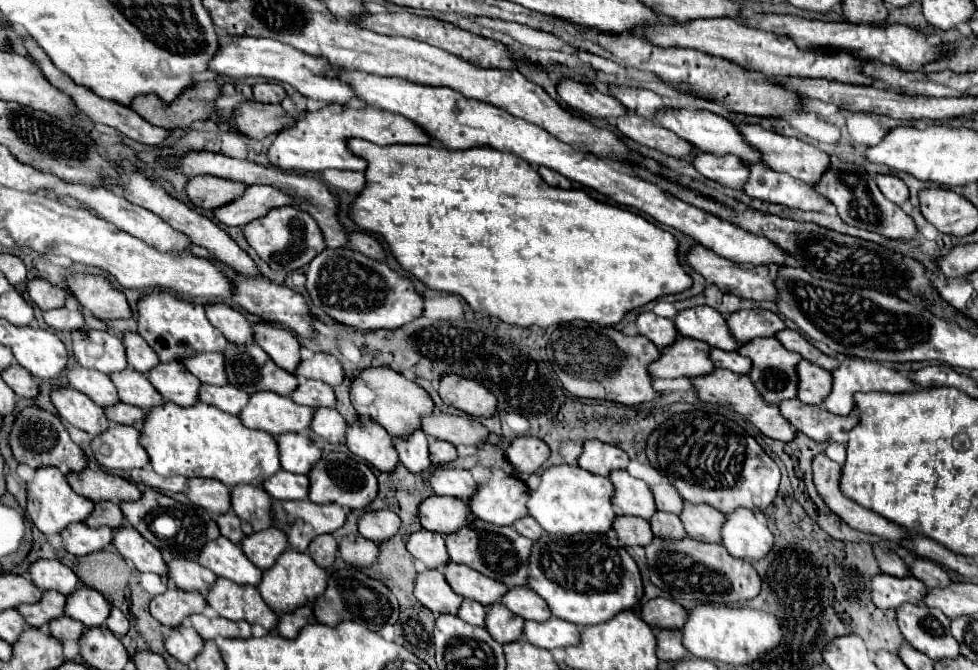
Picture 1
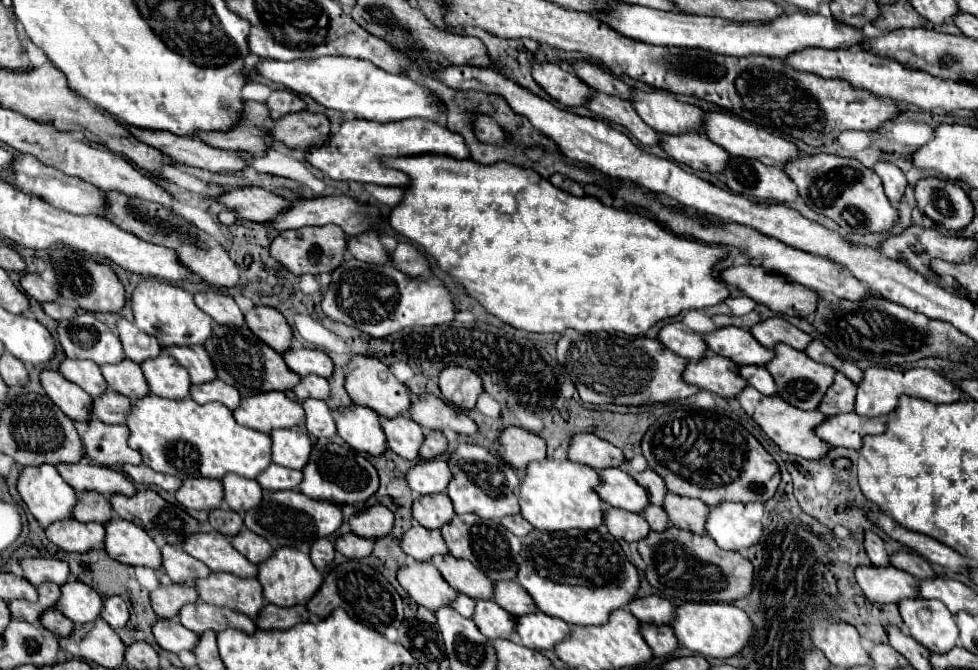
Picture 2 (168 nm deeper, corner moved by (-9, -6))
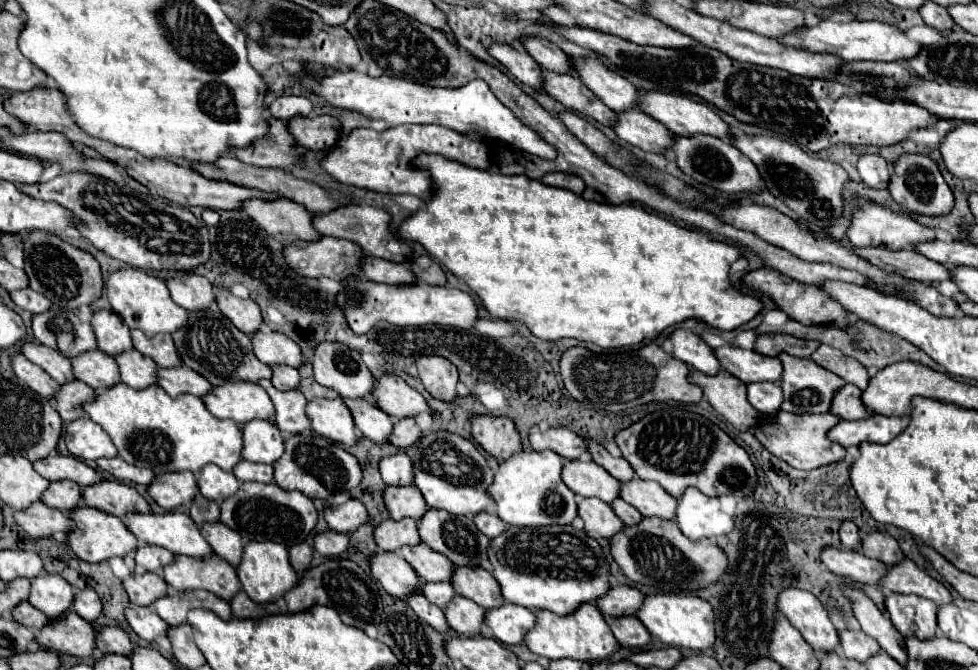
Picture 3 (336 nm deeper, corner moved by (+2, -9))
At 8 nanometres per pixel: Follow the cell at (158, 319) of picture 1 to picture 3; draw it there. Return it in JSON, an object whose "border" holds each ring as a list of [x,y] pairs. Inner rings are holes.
{"border":[[[126,268],[112,272],[106,282],[106,290],[112,310],[128,324],[130,330],[142,330],[146,336],[152,338],[156,334],[174,334],[188,324],[188,312],[176,302],[172,302],[166,282],[144,270]]]}

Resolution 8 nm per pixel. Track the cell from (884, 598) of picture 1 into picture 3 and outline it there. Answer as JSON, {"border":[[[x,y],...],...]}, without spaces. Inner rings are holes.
{"border":[[[824,548],[822,562],[830,572],[848,578],[854,584],[880,586],[880,580],[888,574],[888,568],[878,560],[872,560],[860,552],[846,552],[846,548]]]}

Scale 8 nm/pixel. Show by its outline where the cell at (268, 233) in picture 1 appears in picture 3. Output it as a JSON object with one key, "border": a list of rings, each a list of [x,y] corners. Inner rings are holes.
{"border":[[[322,236],[316,242],[304,242],[304,240],[296,240],[288,246],[284,246],[282,250],[286,264],[300,276],[308,276],[308,278],[320,278],[320,276],[328,276],[334,280],[344,280],[344,276],[350,276],[352,272],[360,274],[360,258],[362,258],[362,250],[360,246],[356,246],[350,240],[342,240],[342,238],[332,238],[332,236]]]}

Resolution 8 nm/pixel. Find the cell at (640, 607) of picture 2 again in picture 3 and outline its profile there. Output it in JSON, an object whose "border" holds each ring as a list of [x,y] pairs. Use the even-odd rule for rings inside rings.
{"border":[[[612,586],[608,596],[596,602],[596,606],[602,608],[602,612],[608,616],[634,616],[642,604],[644,594],[630,586]]]}

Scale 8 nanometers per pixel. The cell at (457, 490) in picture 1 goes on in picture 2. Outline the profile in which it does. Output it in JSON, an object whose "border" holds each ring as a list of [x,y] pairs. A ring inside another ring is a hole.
{"border":[[[443,459],[419,461],[405,473],[407,485],[415,495],[443,493],[451,481],[449,467]]]}

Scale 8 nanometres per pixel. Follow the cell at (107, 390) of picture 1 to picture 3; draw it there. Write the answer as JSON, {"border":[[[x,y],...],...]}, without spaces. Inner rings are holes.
{"border":[[[24,342],[22,344],[22,354],[30,362],[34,362],[42,370],[46,370],[58,384],[68,384],[68,382],[76,380],[74,372],[72,372],[72,362],[56,350],[50,350],[50,348],[46,348],[42,344],[36,344],[36,342]]]}

